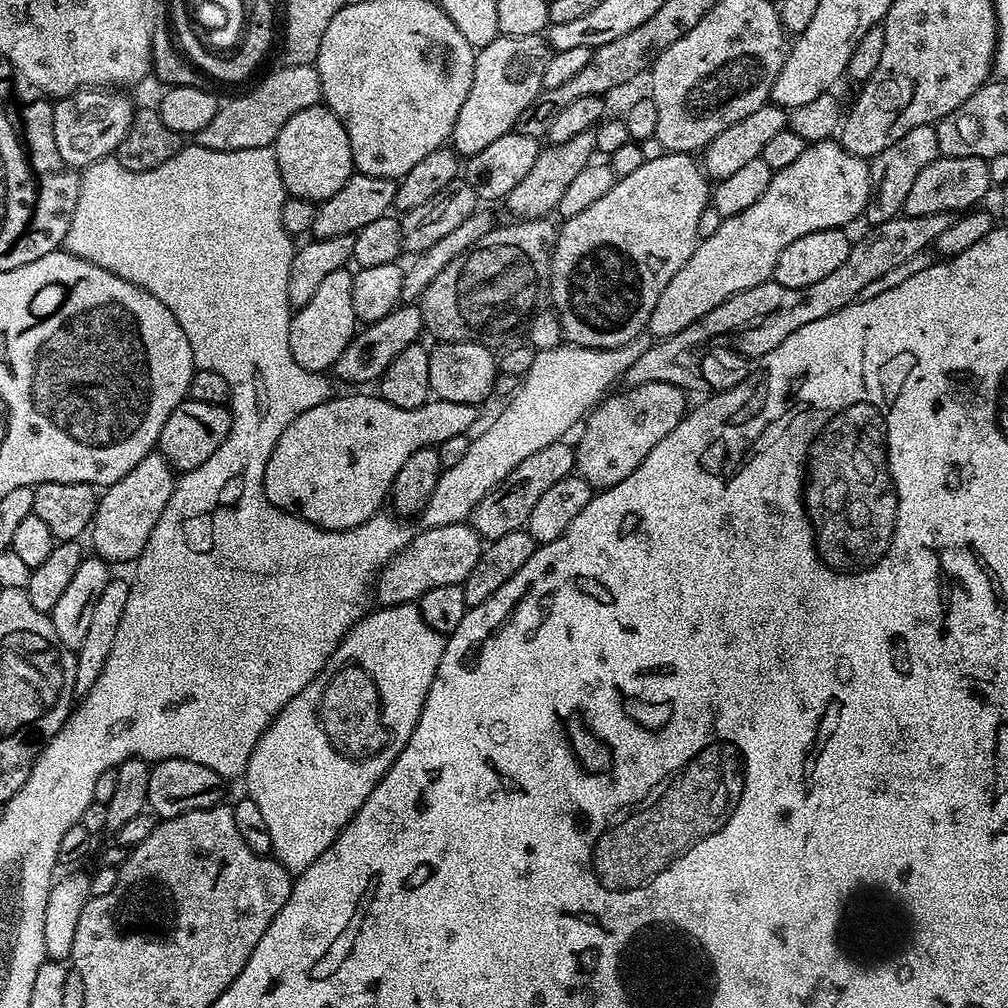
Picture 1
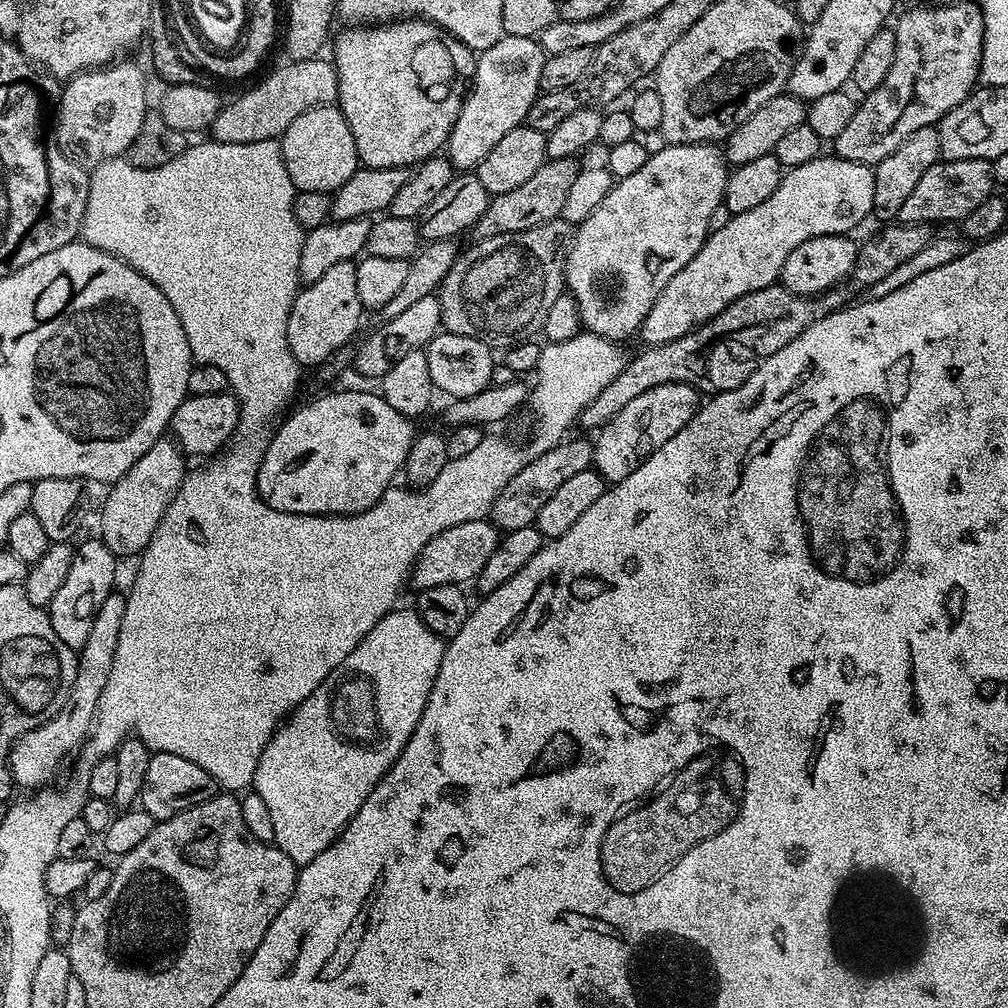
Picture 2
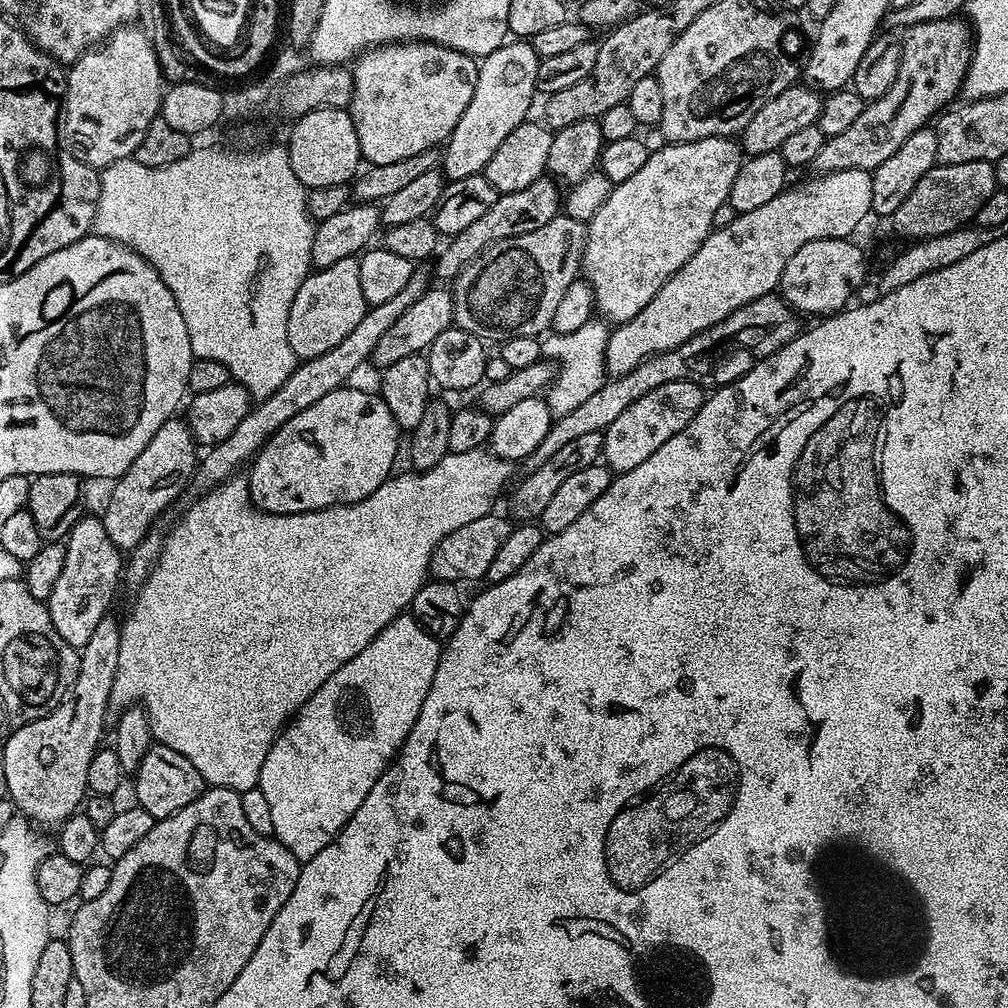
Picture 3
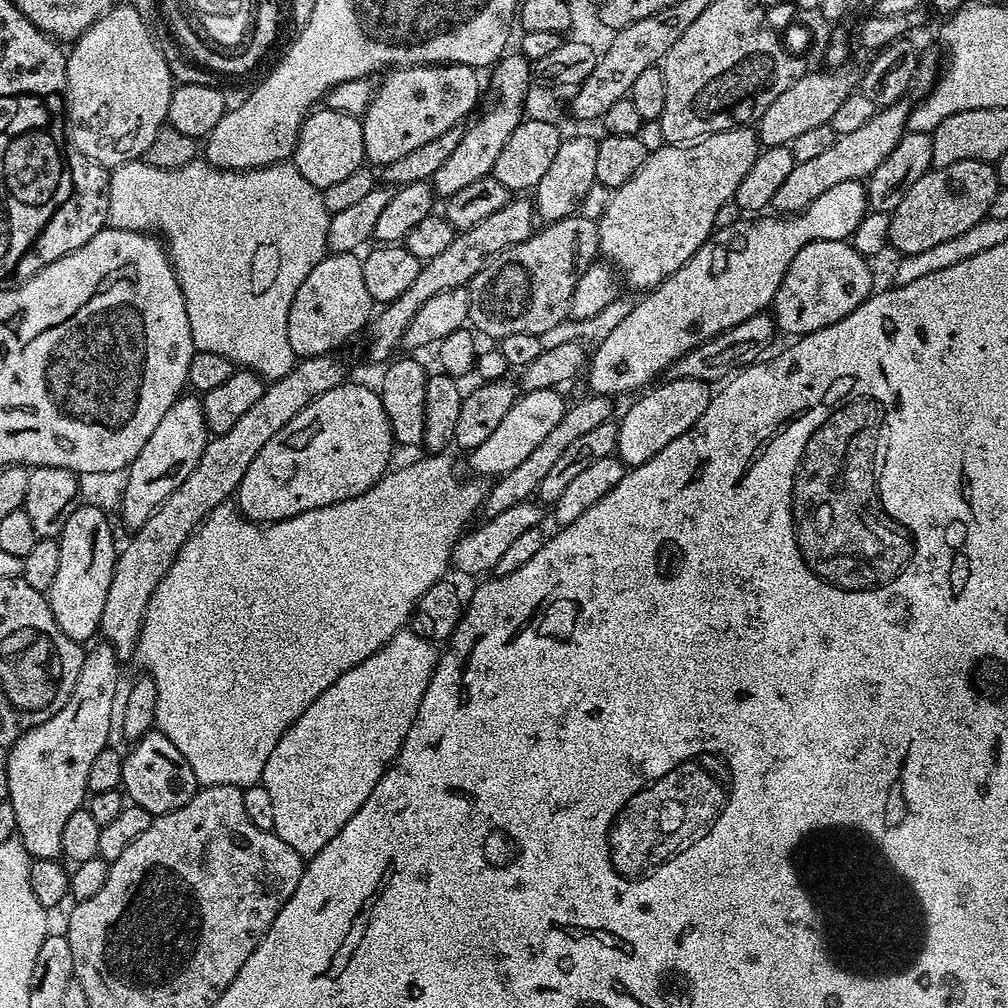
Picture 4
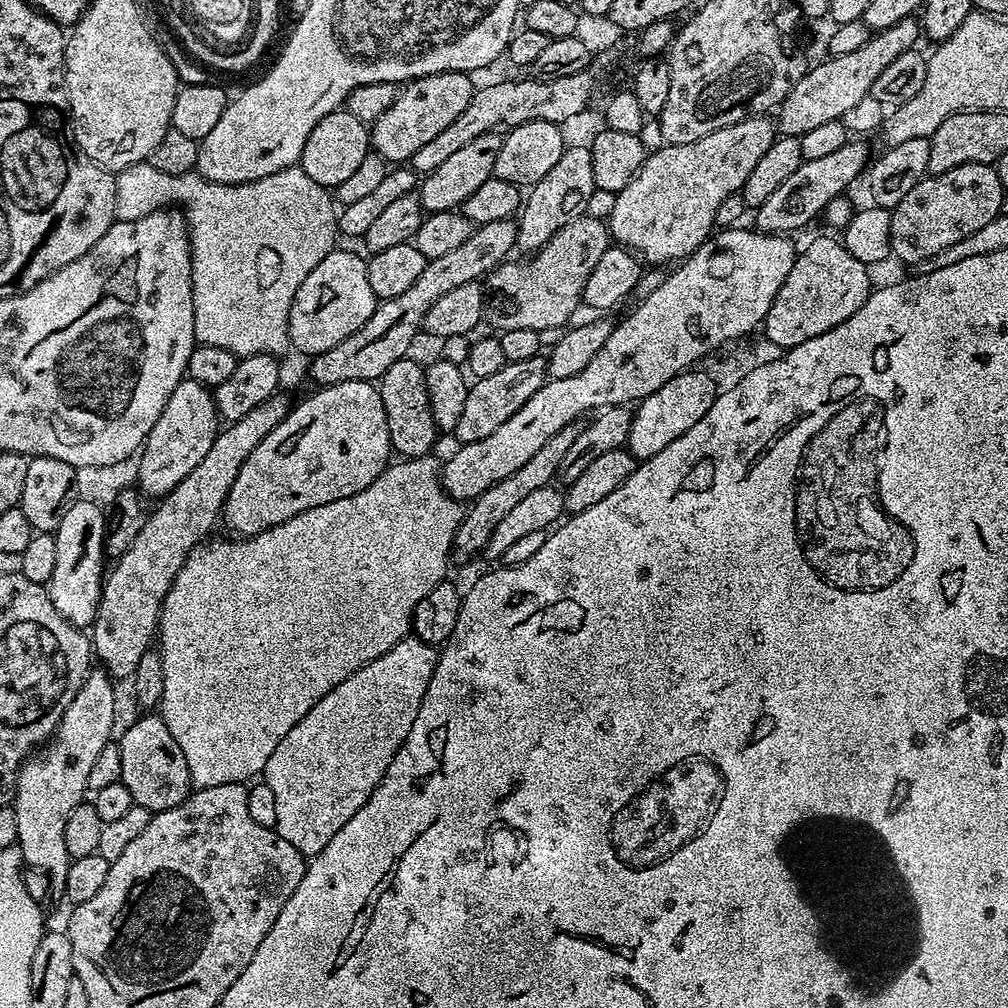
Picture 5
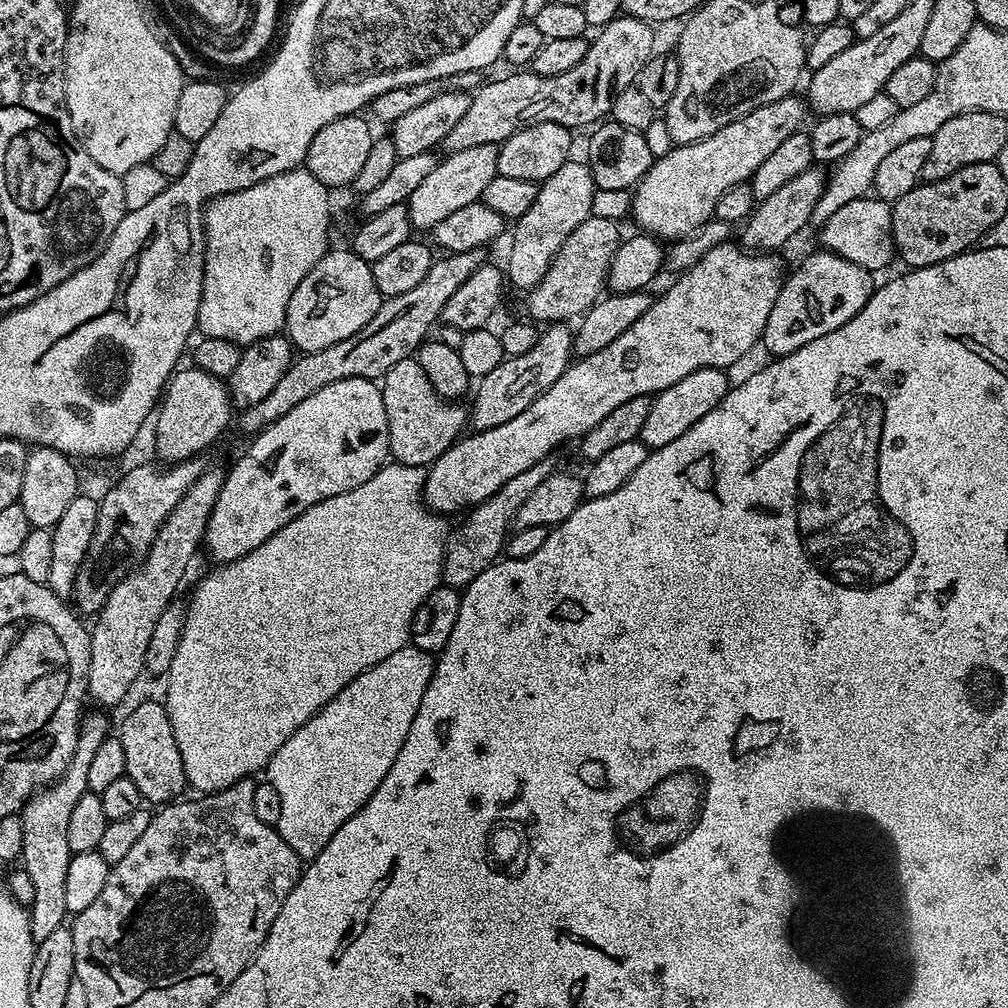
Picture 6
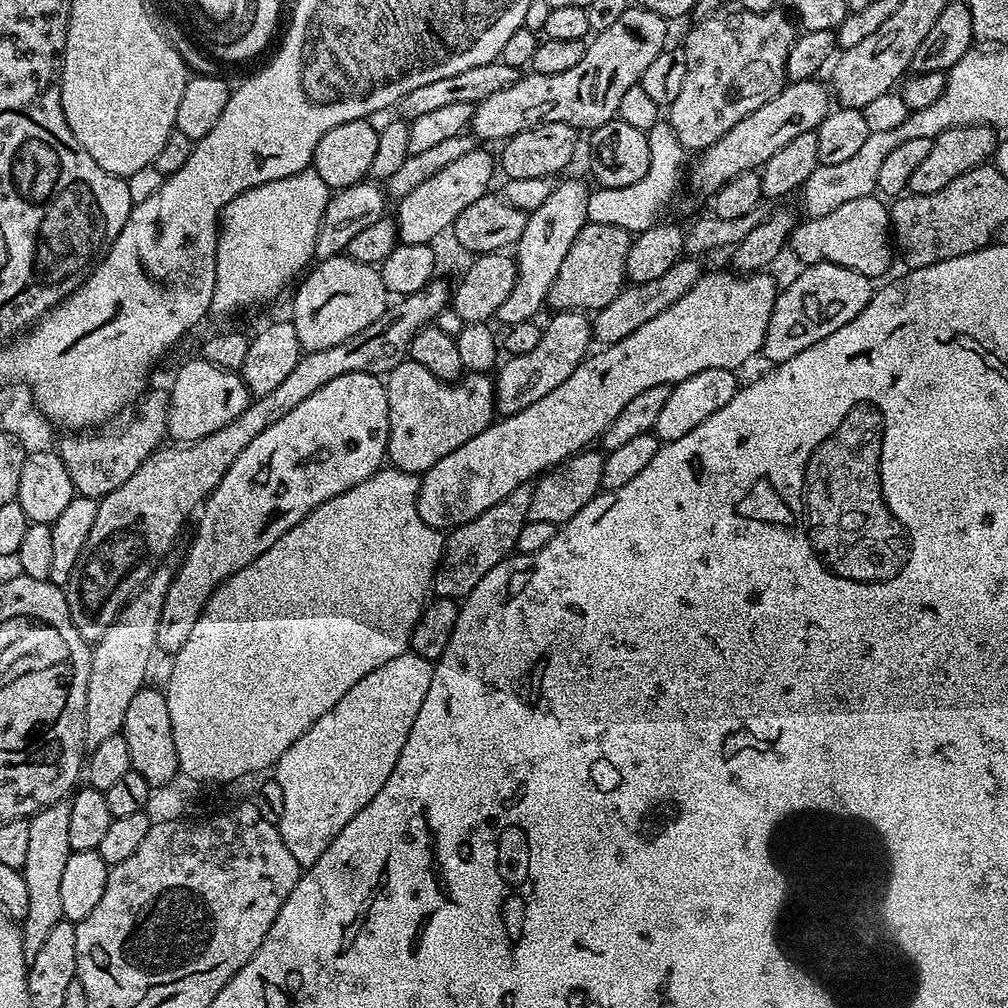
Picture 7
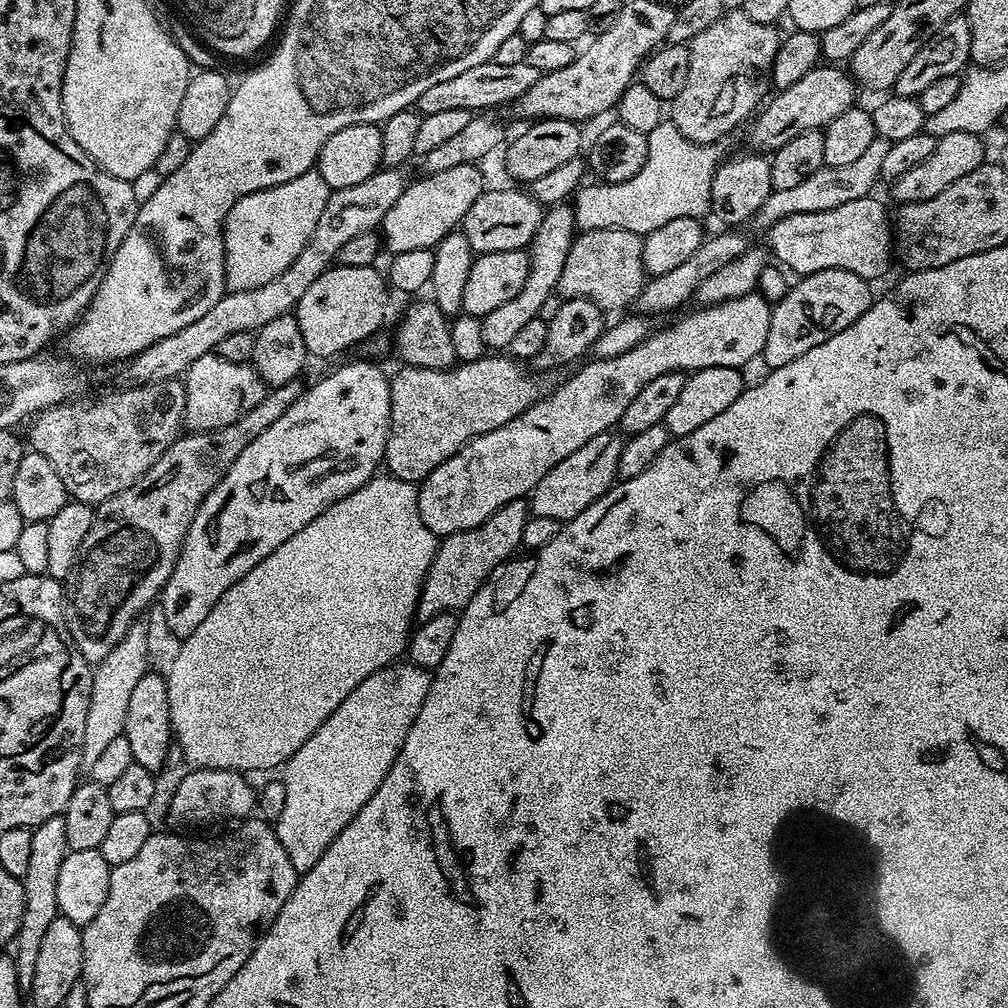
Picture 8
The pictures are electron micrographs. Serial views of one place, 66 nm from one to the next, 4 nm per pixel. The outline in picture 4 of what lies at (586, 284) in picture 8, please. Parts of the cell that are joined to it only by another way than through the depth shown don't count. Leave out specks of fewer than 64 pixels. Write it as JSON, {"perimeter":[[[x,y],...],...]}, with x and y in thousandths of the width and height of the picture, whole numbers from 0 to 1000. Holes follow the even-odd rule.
{"perimeter":[[[568,212],[541,221],[539,225],[521,239],[485,257],[462,283],[466,296],[464,321],[476,333],[495,335],[521,329],[536,334],[542,327],[550,327],[550,323],[564,316],[563,305],[573,267],[582,266],[595,254],[595,223]]]}

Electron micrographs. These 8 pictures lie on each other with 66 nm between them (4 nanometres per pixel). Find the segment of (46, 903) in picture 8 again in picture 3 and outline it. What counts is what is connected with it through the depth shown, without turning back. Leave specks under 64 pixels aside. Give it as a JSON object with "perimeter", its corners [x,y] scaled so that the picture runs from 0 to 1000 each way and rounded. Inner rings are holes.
{"perimeter":[[[103,611],[101,617],[97,617],[96,623],[92,625],[85,641],[78,643],[79,656],[75,675],[71,678],[67,689],[62,692],[60,699],[50,708],[21,717],[21,722],[13,721],[7,727],[8,735],[4,738],[4,778],[8,781],[6,790],[16,797],[17,807],[33,818],[45,817],[46,820],[55,822],[84,797],[87,786],[85,764],[89,761],[89,752],[93,752],[95,743],[100,741],[103,709],[109,706],[109,685],[113,683],[113,669],[117,669],[117,641],[121,619],[118,614],[114,615],[113,611]]]}

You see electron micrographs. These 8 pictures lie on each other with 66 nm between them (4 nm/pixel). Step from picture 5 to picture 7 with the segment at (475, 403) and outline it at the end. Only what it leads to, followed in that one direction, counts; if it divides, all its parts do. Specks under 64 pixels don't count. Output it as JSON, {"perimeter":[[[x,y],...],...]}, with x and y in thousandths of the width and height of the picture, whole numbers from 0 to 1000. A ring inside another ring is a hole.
{"perimeter":[[[575,308],[552,310],[549,314],[544,322],[539,322],[534,343],[530,343],[526,351],[504,353],[495,362],[496,370],[492,369],[490,373],[490,388],[492,409],[497,414],[514,411],[522,403],[534,399],[534,395],[542,395],[546,387],[554,387],[554,383],[558,383],[558,379],[562,379],[584,352],[589,341],[586,316]]]}

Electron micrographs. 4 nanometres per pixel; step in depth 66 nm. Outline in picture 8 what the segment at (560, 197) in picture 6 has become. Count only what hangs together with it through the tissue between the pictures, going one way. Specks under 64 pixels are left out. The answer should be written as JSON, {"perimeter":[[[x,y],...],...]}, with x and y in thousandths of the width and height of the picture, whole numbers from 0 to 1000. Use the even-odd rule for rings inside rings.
{"perimeter":[[[563,201],[545,205],[540,211],[538,220],[524,243],[524,275],[522,284],[514,288],[514,293],[506,296],[494,308],[486,308],[486,312],[475,314],[478,325],[478,338],[484,347],[503,347],[506,339],[515,331],[520,320],[533,316],[536,309],[544,302],[544,297],[555,287],[558,276],[558,264],[562,264],[562,256],[565,252],[565,244],[573,227],[566,205]]]}

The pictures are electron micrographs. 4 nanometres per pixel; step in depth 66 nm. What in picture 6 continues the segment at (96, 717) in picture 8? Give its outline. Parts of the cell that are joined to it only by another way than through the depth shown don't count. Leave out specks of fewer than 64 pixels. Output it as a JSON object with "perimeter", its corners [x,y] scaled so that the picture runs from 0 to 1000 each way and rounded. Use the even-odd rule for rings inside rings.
{"perimeter":[[[207,463],[185,486],[185,490],[169,506],[165,518],[157,526],[149,546],[143,551],[138,561],[131,564],[123,574],[112,579],[105,597],[99,603],[97,610],[94,612],[95,620],[90,620],[89,630],[89,665],[87,666],[87,690],[95,693],[97,697],[104,698],[105,701],[111,702],[114,698],[119,698],[127,690],[127,686],[135,679],[135,674],[141,671],[144,666],[143,657],[148,654],[149,647],[147,642],[151,639],[151,634],[156,634],[157,612],[160,611],[161,605],[165,605],[167,599],[172,598],[176,593],[175,586],[179,583],[179,578],[183,575],[183,570],[187,567],[187,563],[190,560],[190,555],[194,552],[194,547],[200,544],[202,527],[208,518],[208,510],[212,498],[222,481],[223,469],[217,468],[216,465]]]}

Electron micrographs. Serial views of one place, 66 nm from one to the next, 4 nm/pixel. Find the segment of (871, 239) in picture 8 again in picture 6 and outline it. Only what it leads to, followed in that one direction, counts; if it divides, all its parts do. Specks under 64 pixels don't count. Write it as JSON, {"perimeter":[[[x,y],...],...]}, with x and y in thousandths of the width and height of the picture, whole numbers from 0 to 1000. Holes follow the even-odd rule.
{"perimeter":[[[858,196],[839,200],[831,212],[823,212],[823,216],[813,227],[813,238],[818,247],[851,264],[862,268],[877,266],[887,258],[885,241],[885,204],[882,199],[872,196]]]}

